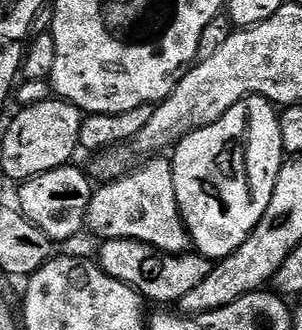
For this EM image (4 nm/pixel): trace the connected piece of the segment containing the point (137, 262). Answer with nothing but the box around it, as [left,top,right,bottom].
[98,239,213,306]

